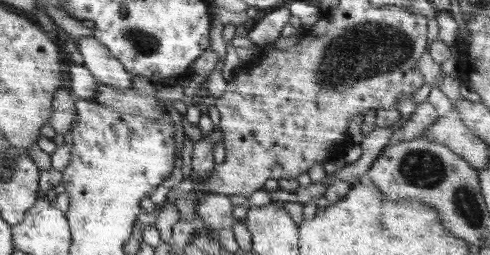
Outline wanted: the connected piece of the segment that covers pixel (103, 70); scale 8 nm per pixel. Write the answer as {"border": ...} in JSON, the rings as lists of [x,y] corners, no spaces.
{"border":[[[83,37],[77,43],[83,65],[97,78],[98,83],[115,89],[130,90],[133,88],[132,75],[126,72],[125,66],[110,52],[104,43],[100,44],[94,37]]]}

